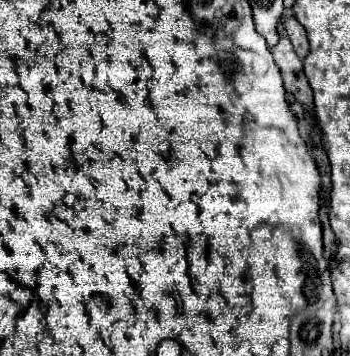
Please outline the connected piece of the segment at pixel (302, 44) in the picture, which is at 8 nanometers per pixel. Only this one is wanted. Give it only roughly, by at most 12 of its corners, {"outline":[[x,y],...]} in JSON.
{"outline":[[295,17],[285,21],[285,33],[295,53],[309,53],[307,33]]}

